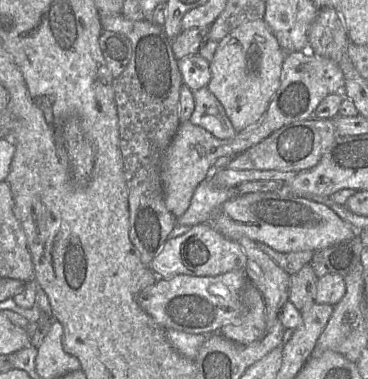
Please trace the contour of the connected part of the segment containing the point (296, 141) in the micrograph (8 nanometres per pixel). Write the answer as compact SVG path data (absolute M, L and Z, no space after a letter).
M312 117L295 121L282 126L258 144L237 154L227 168L303 172L316 166L338 137L332 119Z

